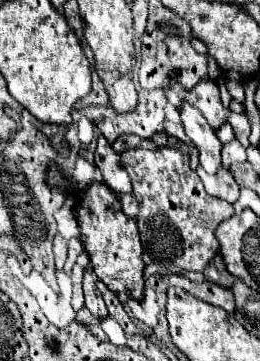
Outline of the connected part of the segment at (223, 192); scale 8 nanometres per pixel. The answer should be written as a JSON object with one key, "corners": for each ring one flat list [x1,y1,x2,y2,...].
{"corners":[[201,166,197,168,197,174,201,176,205,190,209,190,211,196,223,198,227,202,235,202,239,198,239,184,235,182,233,176,229,176,227,168,217,170,217,174,207,174]]}

